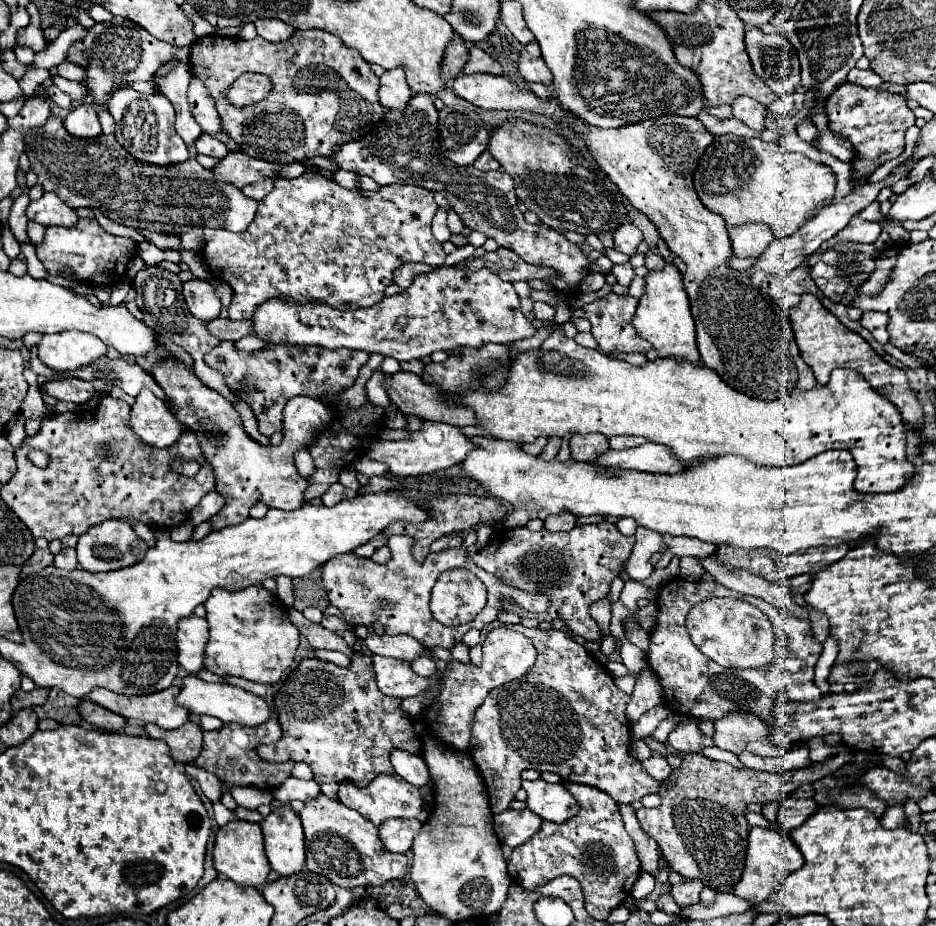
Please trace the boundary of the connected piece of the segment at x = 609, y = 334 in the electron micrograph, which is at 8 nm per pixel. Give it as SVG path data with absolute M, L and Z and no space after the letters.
M609 293L609 295L595 299L593 303L587 303L583 307L585 319L591 321L591 333L597 339L597 345L603 353L607 353L607 355L611 355L611 353L647 353L651 349L651 343L645 341L643 337L639 337L631 325L637 303L639 301L631 295Z

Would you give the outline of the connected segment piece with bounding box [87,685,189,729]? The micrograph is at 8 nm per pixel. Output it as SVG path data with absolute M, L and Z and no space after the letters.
M171 685L165 691L159 693L151 693L151 695L139 695L139 697L125 697L125 695L117 695L109 689L93 689L87 697L125 717L125 719L139 719L143 725L145 723L155 723L163 729L179 729L187 719L189 719L189 711L185 707L179 707L173 699L179 693L179 685Z

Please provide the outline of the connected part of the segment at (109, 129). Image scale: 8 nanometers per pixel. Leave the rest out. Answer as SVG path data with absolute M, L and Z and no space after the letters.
M104 110L98 114L98 117L102 128L102 133L105 135L114 134L117 126L111 114L107 110Z

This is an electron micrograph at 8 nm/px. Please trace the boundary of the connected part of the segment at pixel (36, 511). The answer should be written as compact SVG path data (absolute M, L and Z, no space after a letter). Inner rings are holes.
M103 397L95 411L69 411L55 413L41 423L41 429L35 437L27 437L23 445L15 451L17 473L3 485L1 499L11 507L11 511L29 527L33 537L61 539L69 533L81 535L89 527L105 521L105 519L127 519L135 517L149 527L177 527L187 521L189 511L201 501L201 497L215 489L215 477L209 465L201 465L201 471L195 477L183 477L171 469L173 461L199 461L203 463L203 455L199 443L191 431L183 431L181 439L171 445L171 449L155 449L139 437L135 437L129 425L131 407L125 401ZM31 449L41 449L49 455L49 465L45 469L37 469L27 453Z

